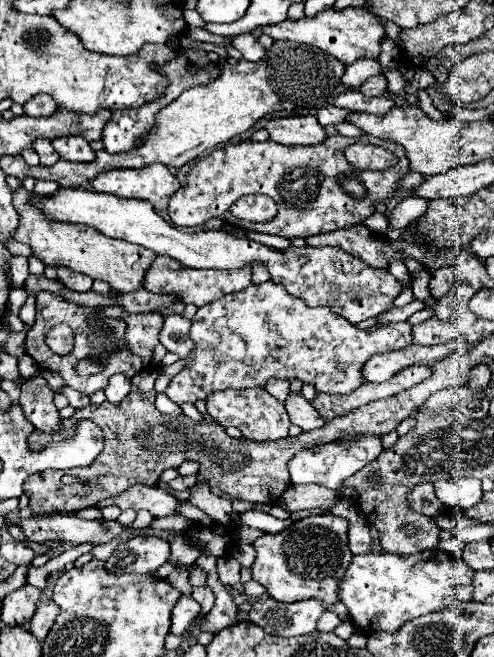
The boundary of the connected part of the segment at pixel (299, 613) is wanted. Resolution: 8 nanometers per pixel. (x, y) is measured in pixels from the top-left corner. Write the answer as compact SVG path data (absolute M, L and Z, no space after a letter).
M259 597L253 603L249 619L269 631L271 635L293 637L313 633L317 619L328 608L321 605L317 599L297 601L297 603L281 603L271 597Z

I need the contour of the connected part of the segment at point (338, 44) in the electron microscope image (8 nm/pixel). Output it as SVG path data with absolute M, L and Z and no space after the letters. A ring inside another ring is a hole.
M347 7L347 9L341 9L341 11L325 9L313 19L307 19L307 17L299 19L299 21L289 21L287 19L279 25L261 27L261 33L267 33L273 39L287 39L287 41L319 47L321 51L339 59L343 65L351 65L351 63L355 63L357 59L363 59L363 57L379 57L381 41L385 39L383 21L363 7Z

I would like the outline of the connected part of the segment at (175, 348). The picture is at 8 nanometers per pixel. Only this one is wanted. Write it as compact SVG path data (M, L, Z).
M169 315L165 317L163 329L161 329L161 343L167 351L177 353L181 359L191 353L193 341L189 339L189 327L191 321L183 315Z

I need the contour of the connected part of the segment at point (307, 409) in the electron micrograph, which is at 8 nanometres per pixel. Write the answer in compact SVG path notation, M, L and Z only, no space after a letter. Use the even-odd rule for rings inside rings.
M291 395L289 401L285 403L285 409L291 417L291 423L299 425L303 431L319 429L325 425L321 415L315 411L315 407L303 395Z

